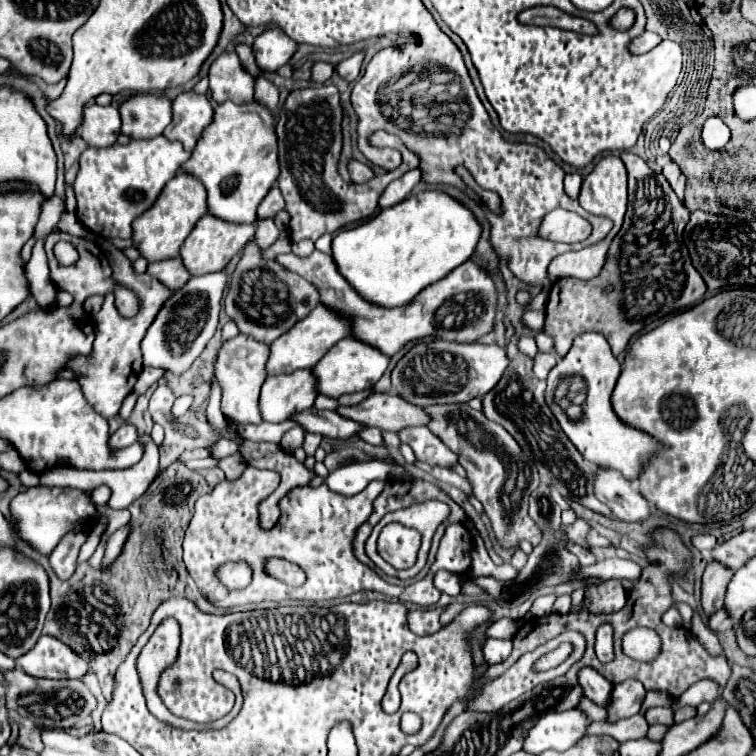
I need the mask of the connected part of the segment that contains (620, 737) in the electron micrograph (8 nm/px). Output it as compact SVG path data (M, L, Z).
M636 714L632 718L626 718L626 720L620 720L620 722L614 722L614 724L608 724L608 722L592 722L588 726L588 732L586 736L592 736L592 734L608 734L612 738L616 738L618 742L624 742L624 740L634 740L634 738L644 738L648 732L648 722L644 716Z

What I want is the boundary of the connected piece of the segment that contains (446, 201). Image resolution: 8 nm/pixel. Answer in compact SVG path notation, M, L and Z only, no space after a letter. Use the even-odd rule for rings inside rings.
M426 190L396 206L382 208L368 222L340 230L332 238L332 258L354 290L376 306L404 306L420 290L464 264L478 242L480 224L448 194Z

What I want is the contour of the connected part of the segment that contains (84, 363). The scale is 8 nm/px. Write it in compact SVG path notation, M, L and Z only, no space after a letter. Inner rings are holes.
M104 244L106 256L110 260L110 268L112 268L112 278L120 284L130 288L138 300L140 300L140 310L136 316L132 318L124 318L120 316L120 312L114 306L114 292L106 294L106 300L102 304L102 310L94 316L94 332L96 332L96 340L94 340L94 348L92 354L88 356L74 356L68 362L66 370L76 372L76 380L84 392L84 398L88 400L88 404L104 418L112 418L118 416L120 404L122 400L132 392L132 386L138 378L138 374L142 372L142 356L140 356L140 342L148 330L148 326L152 324L156 312L160 310L160 306L168 300L168 296L172 294L172 290L168 290L166 286L162 286L156 278L148 276L148 274L134 274L132 270L132 262L122 254L122 250L114 248L112 244Z

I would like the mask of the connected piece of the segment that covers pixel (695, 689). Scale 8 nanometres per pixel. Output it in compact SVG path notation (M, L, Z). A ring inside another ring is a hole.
M700 680L696 682L692 688L688 688L684 692L684 696L680 696L676 700L673 699L671 707L674 711L684 706L697 707L702 704L702 702L714 702L716 696L720 696L722 692L722 686L712 682L712 680Z

